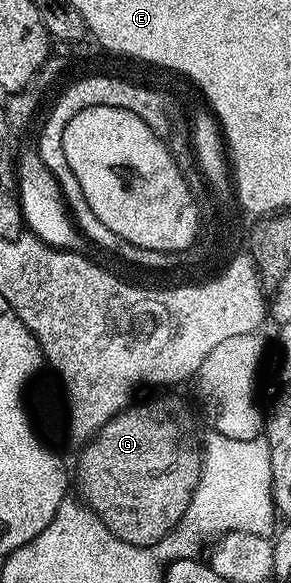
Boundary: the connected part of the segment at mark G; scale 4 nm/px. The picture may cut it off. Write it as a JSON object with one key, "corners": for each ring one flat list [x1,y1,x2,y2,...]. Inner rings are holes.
{"corners":[[153,397,150,401,140,401,115,415,82,448,85,450,77,461,75,489,77,485,81,492,80,500,92,513,99,515,111,535,123,539,123,543,148,547,157,545,183,519,201,478,203,437,197,434,197,421,187,402,177,397,165,397,162,401]]}

